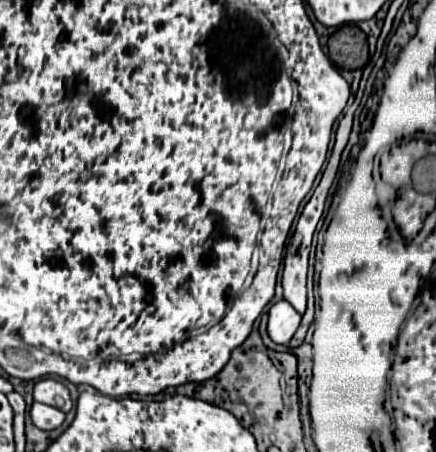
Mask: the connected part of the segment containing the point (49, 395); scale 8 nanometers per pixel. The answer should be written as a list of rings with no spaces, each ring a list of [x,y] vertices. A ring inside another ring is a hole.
[[[40,379],[40,381],[36,381],[36,385],[34,385],[34,401],[58,407],[64,413],[68,413],[70,407],[72,407],[68,389],[60,381],[54,381],[54,379]]]

